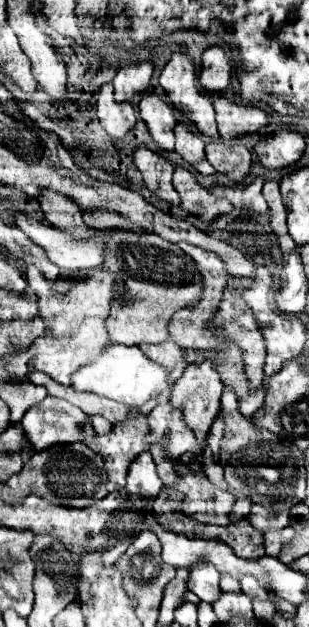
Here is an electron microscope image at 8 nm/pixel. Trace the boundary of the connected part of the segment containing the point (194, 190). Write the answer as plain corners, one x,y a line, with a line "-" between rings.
182,166
174,168
174,188
180,194
180,206
194,216
200,216
204,220
212,220
216,216
230,216
234,206
222,198
222,196
214,196
210,190
202,188
194,174

